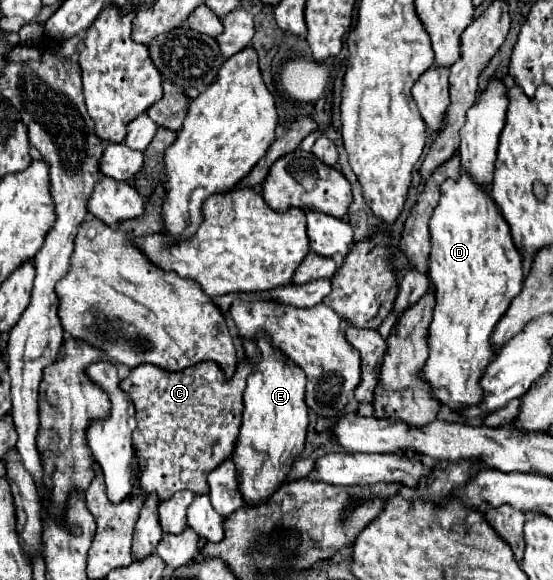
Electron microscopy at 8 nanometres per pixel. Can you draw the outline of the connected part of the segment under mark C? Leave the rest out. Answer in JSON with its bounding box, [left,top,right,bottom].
[120,361,252,501]

